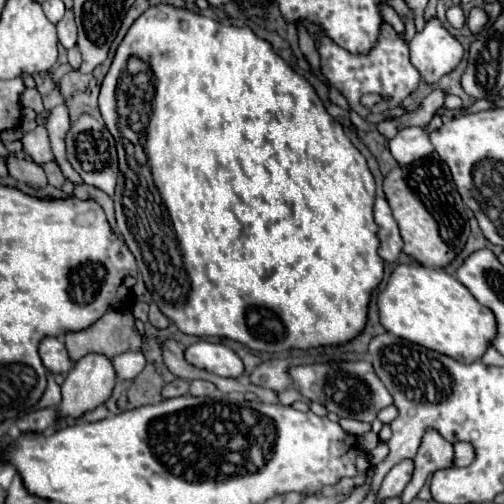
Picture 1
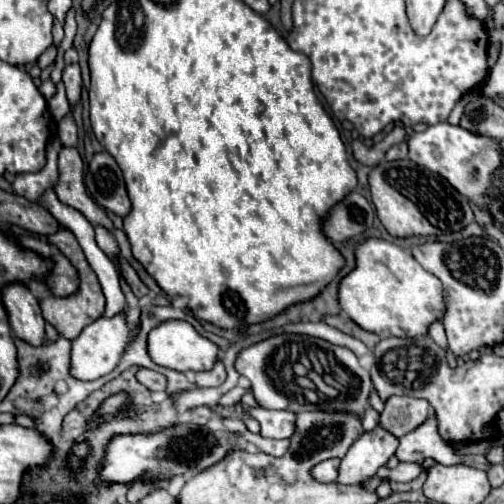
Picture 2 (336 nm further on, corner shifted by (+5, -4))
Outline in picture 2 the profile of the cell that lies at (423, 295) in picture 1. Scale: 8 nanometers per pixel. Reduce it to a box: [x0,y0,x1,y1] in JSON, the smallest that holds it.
[338,238,442,336]

